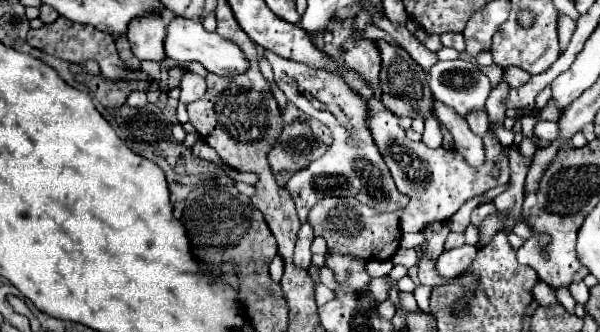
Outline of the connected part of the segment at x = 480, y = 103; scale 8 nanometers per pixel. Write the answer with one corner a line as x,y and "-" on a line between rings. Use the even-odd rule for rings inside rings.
464,59
438,61
428,73
428,85
436,101
452,107
464,119
470,111
486,109
492,87
478,65

